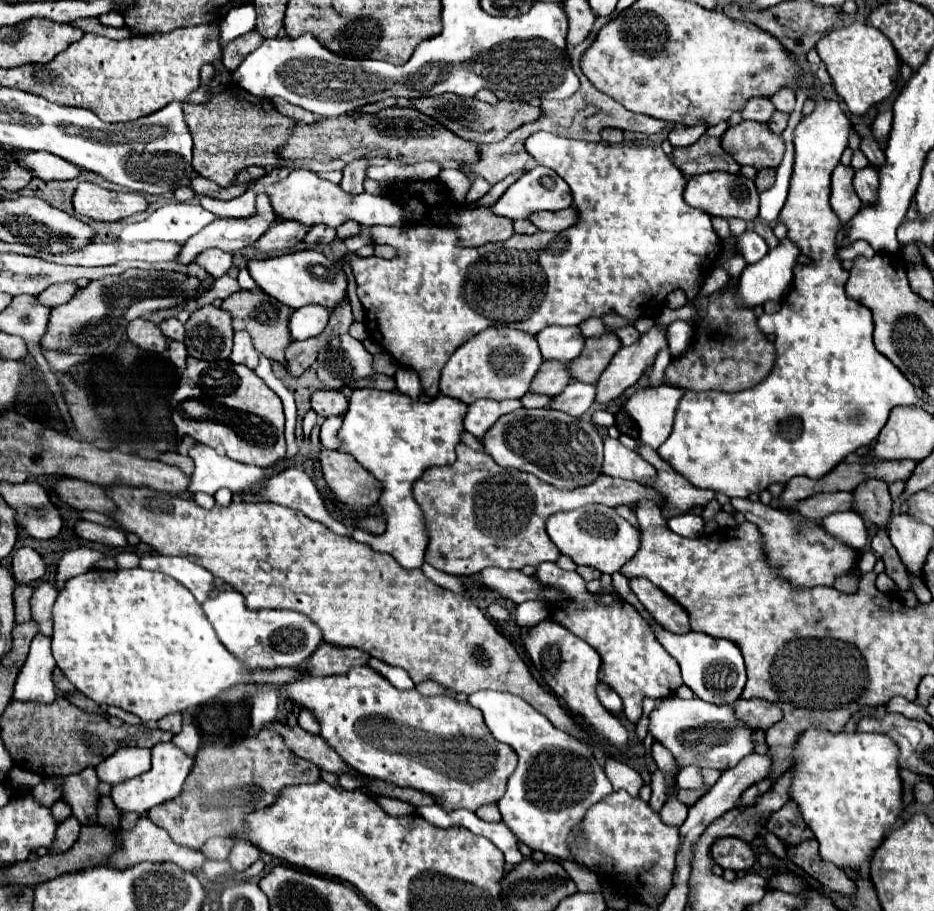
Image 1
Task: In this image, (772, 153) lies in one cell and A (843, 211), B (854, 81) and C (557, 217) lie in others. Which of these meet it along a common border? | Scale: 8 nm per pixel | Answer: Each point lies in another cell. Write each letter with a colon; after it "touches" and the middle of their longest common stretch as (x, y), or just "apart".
A: apart
B: apart
C: apart

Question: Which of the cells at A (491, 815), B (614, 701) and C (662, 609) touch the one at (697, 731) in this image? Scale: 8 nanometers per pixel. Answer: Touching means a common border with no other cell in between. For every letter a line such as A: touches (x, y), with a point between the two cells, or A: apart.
A: apart
B: apart
C: apart

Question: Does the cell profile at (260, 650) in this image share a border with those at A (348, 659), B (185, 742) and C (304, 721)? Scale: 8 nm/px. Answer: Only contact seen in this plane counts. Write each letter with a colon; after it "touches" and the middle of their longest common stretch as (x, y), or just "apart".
A: touches (311, 655)
B: apart
C: apart

